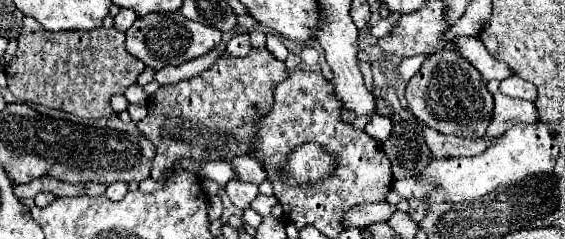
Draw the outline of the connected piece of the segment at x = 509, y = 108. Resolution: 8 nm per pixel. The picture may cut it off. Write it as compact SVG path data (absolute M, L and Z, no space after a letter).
M497 92L493 98L495 98L495 112L493 112L493 120L487 128L487 136L499 136L519 122L535 124L539 120L537 108L529 100L509 98L509 96L503 96L501 92Z

